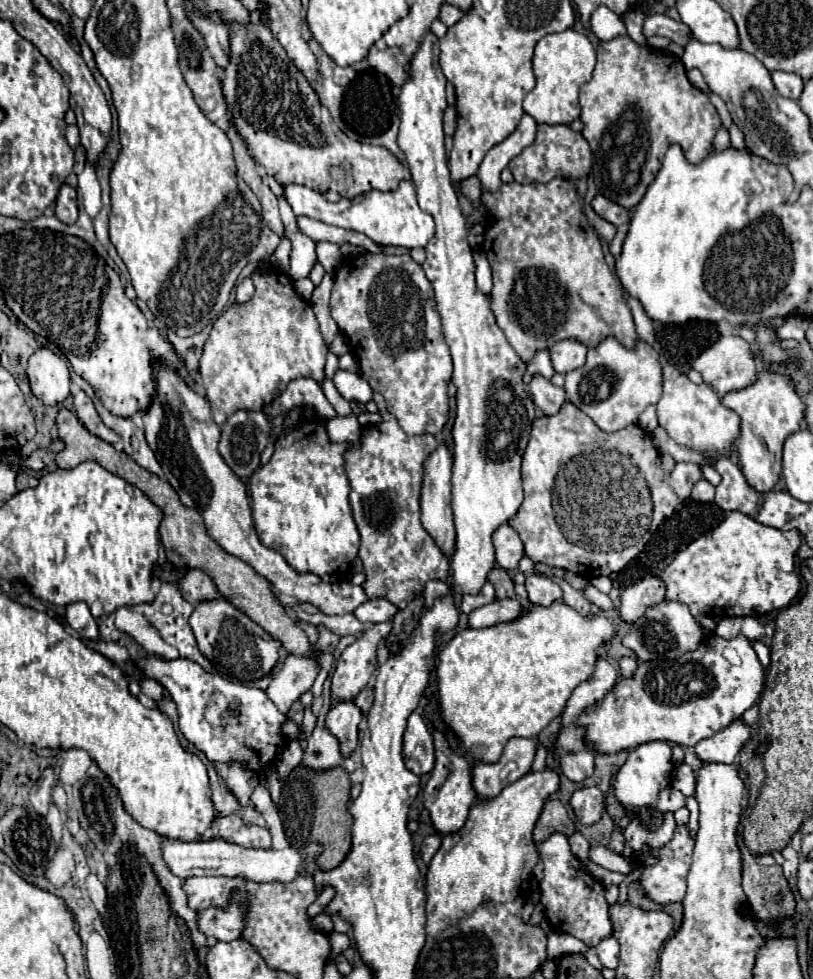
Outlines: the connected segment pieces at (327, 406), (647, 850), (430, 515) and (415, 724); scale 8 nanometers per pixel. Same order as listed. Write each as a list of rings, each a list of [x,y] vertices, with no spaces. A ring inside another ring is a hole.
[[[302,376],[302,378],[292,380],[292,382],[286,386],[286,390],[282,392],[282,396],[266,408],[266,414],[272,416],[272,422],[276,424],[276,426],[274,426],[276,432],[280,430],[282,414],[286,414],[288,410],[292,410],[294,406],[310,406],[310,408],[316,410],[318,416],[328,418],[328,420],[336,416],[336,410],[332,408],[332,404],[330,404],[328,398],[324,396],[324,390],[322,390],[320,382]]]
[[[680,824],[676,826],[674,830],[674,836],[672,836],[672,842],[660,846],[660,848],[650,848],[650,846],[644,846],[642,852],[644,852],[644,858],[640,860],[640,866],[646,864],[646,860],[650,856],[658,858],[654,866],[646,866],[646,868],[638,868],[638,882],[644,886],[646,894],[650,900],[654,900],[656,904],[676,904],[676,902],[682,902],[684,894],[686,894],[686,876],[690,872],[690,864],[692,864],[692,852],[694,852],[694,842],[696,838],[690,836],[690,828],[688,824]]]
[[[444,442],[428,456],[424,462],[424,480],[422,480],[422,526],[426,532],[436,540],[436,544],[446,552],[452,554],[454,550],[454,526],[452,526],[452,486],[450,486],[450,470],[452,470],[452,454]]]
[[[416,712],[410,714],[408,728],[404,732],[404,762],[406,762],[406,768],[416,776],[428,774],[434,768],[432,736],[424,720]]]

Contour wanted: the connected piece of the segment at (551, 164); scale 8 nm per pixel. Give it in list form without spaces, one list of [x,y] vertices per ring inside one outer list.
[[[540,124],[534,144],[530,144],[516,158],[512,158],[508,168],[514,174],[514,180],[520,184],[532,184],[532,182],[546,184],[552,178],[580,180],[582,176],[588,176],[592,170],[592,152],[586,138],[580,132],[574,132],[570,126],[546,124],[546,130],[544,130],[544,124]]]

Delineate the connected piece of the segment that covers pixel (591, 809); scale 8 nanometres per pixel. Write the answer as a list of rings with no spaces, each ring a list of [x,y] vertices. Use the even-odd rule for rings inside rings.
[[[584,786],[570,798],[570,806],[582,824],[594,824],[600,820],[604,808],[604,796],[596,786]]]

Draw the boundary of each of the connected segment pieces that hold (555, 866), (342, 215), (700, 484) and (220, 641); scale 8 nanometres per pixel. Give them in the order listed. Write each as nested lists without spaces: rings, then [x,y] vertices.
[[[552,834],[542,842],[538,854],[544,862],[544,880],[540,882],[542,906],[550,924],[558,932],[582,940],[586,946],[596,946],[596,942],[610,936],[612,922],[608,916],[608,904],[604,900],[604,888],[590,874],[584,874],[580,860],[570,850],[568,838],[564,834]]]
[[[408,180],[400,182],[398,190],[394,192],[370,190],[356,198],[342,198],[336,204],[328,202],[320,192],[310,190],[306,186],[288,184],[288,186],[282,186],[282,190],[284,190],[286,202],[292,206],[296,216],[308,216],[326,224],[334,224],[346,230],[366,234],[370,240],[382,246],[398,246],[398,248],[408,248],[408,250],[424,248],[434,236],[434,220],[428,212],[424,212],[418,206],[416,188]]]
[[[698,480],[692,488],[690,498],[696,502],[712,502],[714,500],[714,486],[706,480]]]
[[[224,596],[200,602],[190,616],[190,626],[194,630],[200,652],[228,678],[256,680],[270,674],[272,666],[278,660],[274,638]]]

